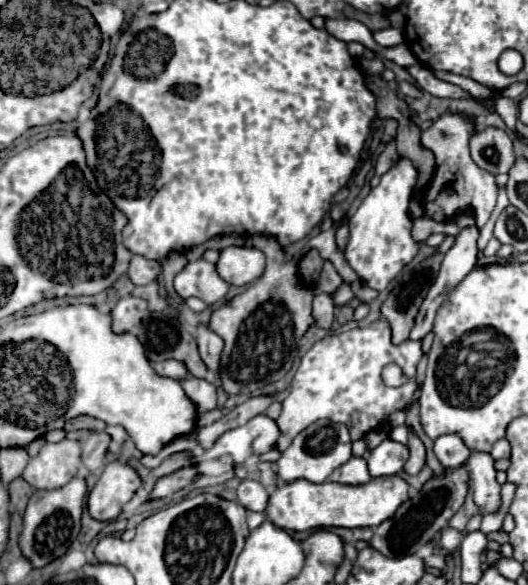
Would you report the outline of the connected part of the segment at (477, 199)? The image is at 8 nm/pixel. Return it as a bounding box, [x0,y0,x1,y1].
[420,111,498,229]

